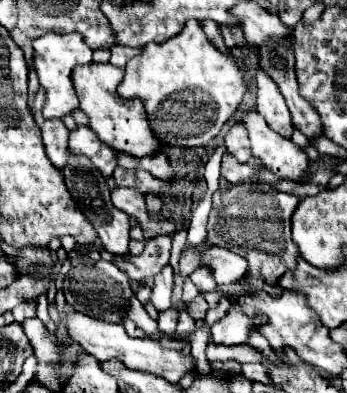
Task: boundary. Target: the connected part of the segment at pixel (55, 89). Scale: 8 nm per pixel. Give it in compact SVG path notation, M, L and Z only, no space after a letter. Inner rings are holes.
M48 32L40 38L36 38L32 42L34 48L34 70L40 78L40 84L44 88L44 108L42 114L44 118L62 118L66 114L70 114L74 108L78 108L78 98L70 80L72 68L78 64L90 64L92 62L92 50L90 46L82 40L82 36L78 32L70 32L70 34L56 34L56 32Z

